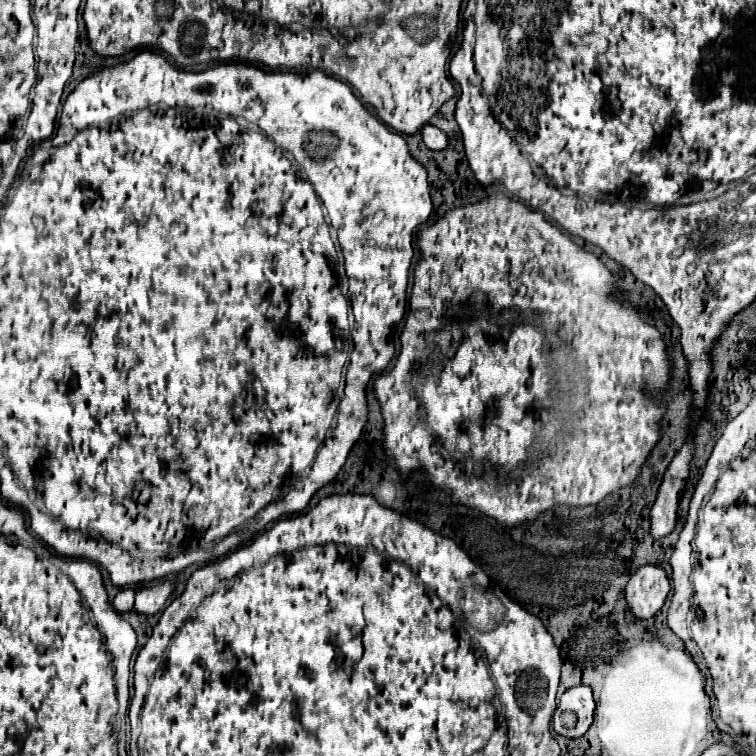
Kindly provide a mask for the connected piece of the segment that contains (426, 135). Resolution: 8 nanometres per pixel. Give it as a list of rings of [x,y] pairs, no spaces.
[[[426,123],[426,125],[420,129],[420,133],[422,133],[424,145],[426,145],[428,149],[432,149],[432,151],[440,151],[440,149],[444,149],[444,147],[448,145],[448,137],[446,137],[438,127],[434,127],[434,125],[430,125],[430,123]]]

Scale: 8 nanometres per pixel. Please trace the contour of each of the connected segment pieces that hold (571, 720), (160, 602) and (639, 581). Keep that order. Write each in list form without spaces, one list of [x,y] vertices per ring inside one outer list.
[[[578,685],[568,689],[556,707],[552,727],[558,735],[576,739],[582,737],[590,725],[592,725],[592,713],[594,713],[594,699],[592,689],[586,685]]]
[[[162,581],[162,583],[150,585],[150,587],[142,587],[136,593],[134,609],[140,613],[146,613],[146,615],[154,615],[166,605],[172,591],[174,591],[174,583],[170,583],[170,581]]]
[[[656,565],[640,567],[626,585],[626,601],[640,619],[654,617],[670,593],[670,581],[664,569]]]

